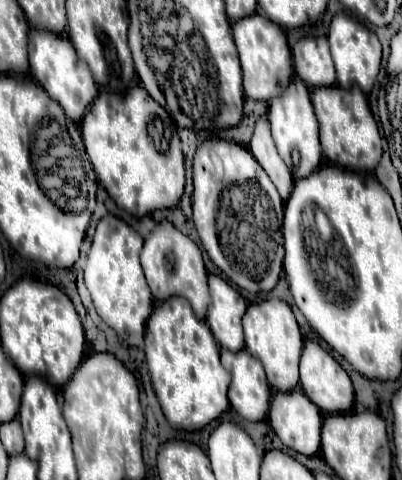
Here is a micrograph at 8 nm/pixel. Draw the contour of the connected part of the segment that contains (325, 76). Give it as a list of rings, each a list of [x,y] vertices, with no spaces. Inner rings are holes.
[[[303,37],[293,47],[293,65],[295,75],[307,87],[333,87],[335,85],[335,67],[331,65],[331,53],[327,49],[325,37]]]

